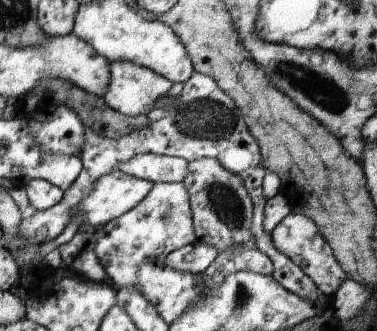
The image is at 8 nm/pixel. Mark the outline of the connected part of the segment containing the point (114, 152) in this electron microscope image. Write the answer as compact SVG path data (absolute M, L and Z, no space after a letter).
M194 72L193 76L178 86L181 96L173 106L167 109L167 116L152 122L141 130L133 131L120 138L106 138L86 128L84 147L80 154L82 169L73 184L64 191L62 199L51 208L35 211L23 220L20 236L29 245L42 245L57 238L72 218L72 210L93 190L94 184L106 174L118 169L120 164L131 160L138 154L169 155L181 157L191 162L195 159L211 157L217 159L229 172L242 178L251 197L254 211L252 214L252 237L257 248L267 254L274 266L272 277L285 289L304 299L312 299L323 311L329 309L331 297L321 293L317 285L305 274L305 271L289 260L272 239L272 231L264 229L264 210L266 196L263 194L262 182L266 173L260 146L245 124L241 111L233 99L210 76Z

